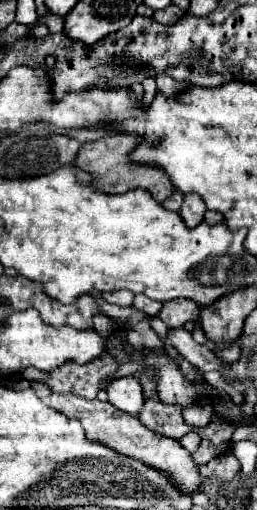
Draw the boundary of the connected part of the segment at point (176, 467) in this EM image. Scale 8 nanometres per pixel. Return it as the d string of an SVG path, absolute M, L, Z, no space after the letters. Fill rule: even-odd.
M93 400L93 402L83 402L83 406L85 406L85 410L81 412L79 420L85 428L85 436L89 442L99 442L99 444L103 444L103 446L107 446L119 454L141 460L145 466L149 466L157 472L163 472L183 494L191 494L191 492L197 492L201 488L203 478L201 478L199 466L195 464L193 456L177 440L147 430L139 422L137 416L129 416L129 414L117 410L109 402ZM127 424L129 424L129 428L127 428Z

